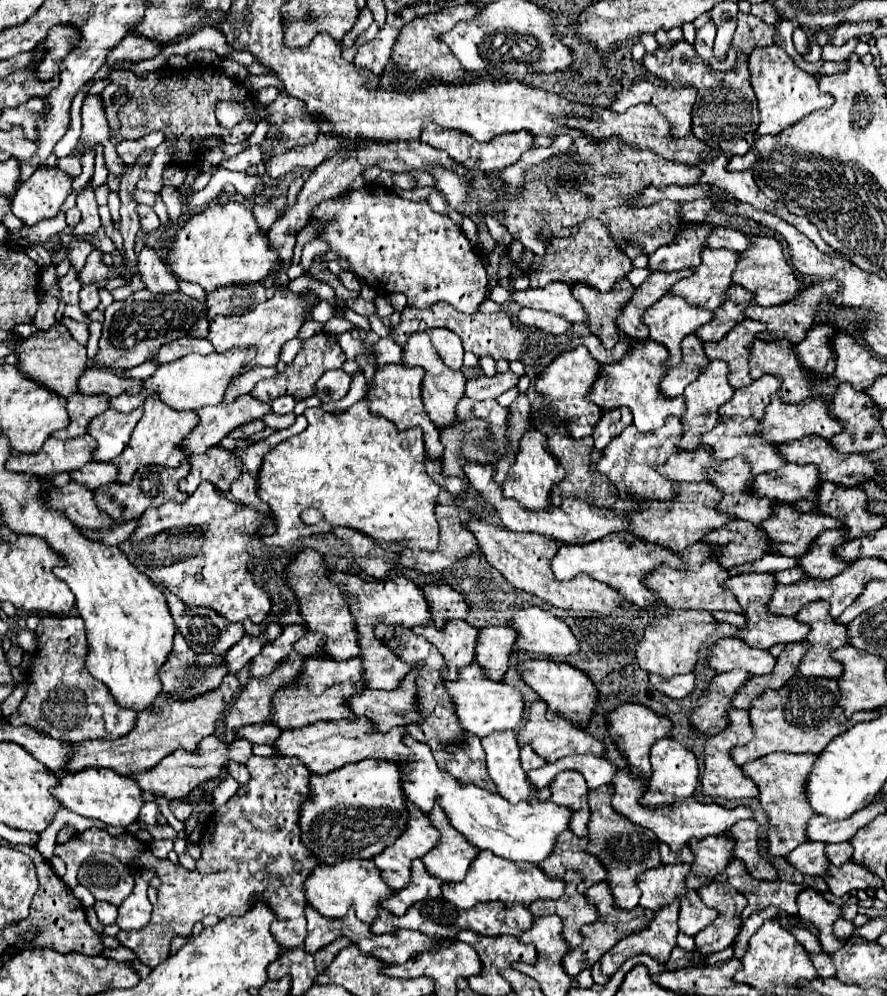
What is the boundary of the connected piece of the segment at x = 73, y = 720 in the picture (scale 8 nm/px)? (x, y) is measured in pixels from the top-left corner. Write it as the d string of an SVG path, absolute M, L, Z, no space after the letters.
M79 615L43 617L37 627L37 635L39 635L39 653L33 661L29 675L27 675L29 691L27 691L23 703L19 705L19 709L13 715L9 715L7 721L11 725L37 727L37 729L45 731L47 735L53 735L57 739L65 739L71 743L81 743L87 739L119 739L119 737L125 737L129 731L133 731L137 711L131 711L131 709L117 705L117 701L107 691L107 687L87 671L85 661L89 655L89 643L87 643L83 619Z

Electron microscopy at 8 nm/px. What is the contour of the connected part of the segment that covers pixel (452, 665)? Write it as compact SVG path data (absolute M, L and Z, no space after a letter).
M451 619L445 629L435 627L413 627L415 635L425 637L433 643L439 653L445 657L451 679L459 679L459 669L475 663L475 645L477 645L477 629L467 625L465 621Z

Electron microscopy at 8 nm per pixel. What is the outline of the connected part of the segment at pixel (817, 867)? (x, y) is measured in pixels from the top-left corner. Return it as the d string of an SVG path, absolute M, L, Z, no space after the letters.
M807 841L805 845L793 849L787 857L787 861L791 865L795 865L801 873L807 875L823 875L829 873L829 859L825 855L825 843L817 843L817 841Z

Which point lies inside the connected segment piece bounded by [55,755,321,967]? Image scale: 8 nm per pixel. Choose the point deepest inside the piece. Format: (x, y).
(255, 849)

